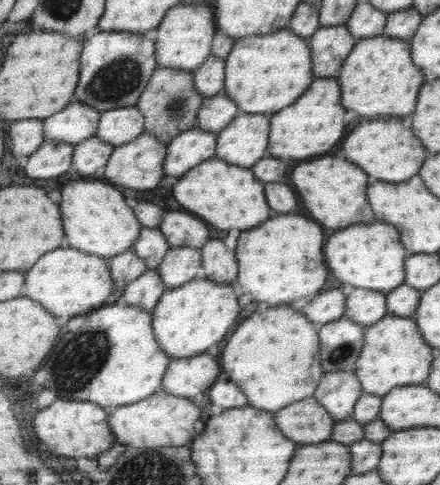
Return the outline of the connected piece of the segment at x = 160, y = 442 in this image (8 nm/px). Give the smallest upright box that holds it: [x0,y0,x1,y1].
[107,390,203,448]

